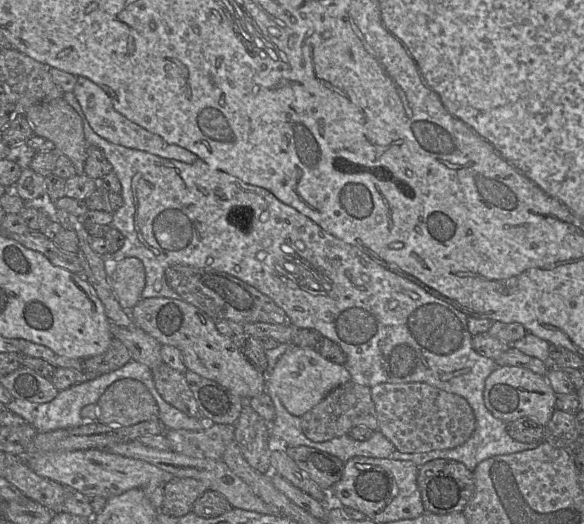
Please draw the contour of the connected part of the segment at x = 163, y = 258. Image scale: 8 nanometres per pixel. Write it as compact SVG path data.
M64 92L62 98L80 116L83 123L85 140L88 143L88 145L98 147L99 149L102 150L105 157L113 167L112 172L116 174L116 176L118 177L122 185L121 194L123 197L123 205L120 207L120 209L118 209L115 213L113 213L113 221L111 223L111 226L115 227L122 233L122 235L124 236L124 244L117 252L108 254L104 256L104 258L110 258L115 261L120 261L124 258L135 257L138 258L143 263L145 269L145 287L141 295L142 299L159 298L159 297L180 299L179 295L168 286L165 279L166 269L172 265L193 266L196 268L214 269L216 271L222 271L228 273L236 278L239 278L240 280L256 288L261 293L270 297L279 307L281 307L285 311L285 313L288 315L288 317L291 320L291 324L296 329L316 330L323 337L328 338L331 341L337 343L341 347L343 352L346 354L347 360L344 366L346 367L346 369L349 371L351 375L351 381L360 385L368 386L370 388L381 383L424 382L438 389L444 390L449 393L457 394L463 397L471 406L476 419L476 428L473 434L471 435L471 437L465 443L453 449L435 450L435 451L429 451L425 453L401 453L379 430L373 431L373 434L370 437L370 439L366 441L358 441L356 439L353 439L347 434L324 442L314 442L308 439L302 432L300 417L290 414L283 406L283 404L281 403L280 399L275 394L275 392L271 388L266 389L267 377L274 369L279 358L292 347L297 347L292 345L292 343L279 343L279 345L276 348L265 351L266 358L267 358L267 368L264 372L265 392L270 396L275 408L275 418L270 424L271 436L274 439L275 446L281 445L283 448L298 447L298 446L313 447L338 457L344 463L346 463L348 460L350 460L353 457L363 456L363 457L374 457L374 458L393 458L397 460L412 461L418 467L420 467L426 462L434 459L452 459L463 463L470 471L474 472L477 465L483 460L486 460L488 458L497 455L507 455L507 454L522 452L524 450L534 449L540 444L540 443L530 443L530 444L521 443L512 439L506 430L506 423L493 416L493 414L485 406L484 396L483 396L485 381L487 377L496 368L497 364L494 359L480 355L474 350L472 344L473 335L470 333L468 329L468 322L467 322L468 316L465 313L456 309L451 304L434 297L433 295L431 295L430 293L425 291L422 287L413 283L412 281L404 277L401 277L395 274L394 272L386 269L385 267L377 263L369 255L367 255L357 247L352 246L346 242L343 242L342 240L335 237L334 235L326 232L324 229L322 229L319 225L317 225L307 216L303 215L295 208L284 204L279 199L277 199L271 192L269 192L268 190L262 187L244 183L240 179L230 175L227 172L212 168L207 163L202 161L200 158L198 158L193 163L185 163L174 159L163 158L142 150L127 148L105 140L104 138L97 135L90 127L90 124L77 98L72 92Z

